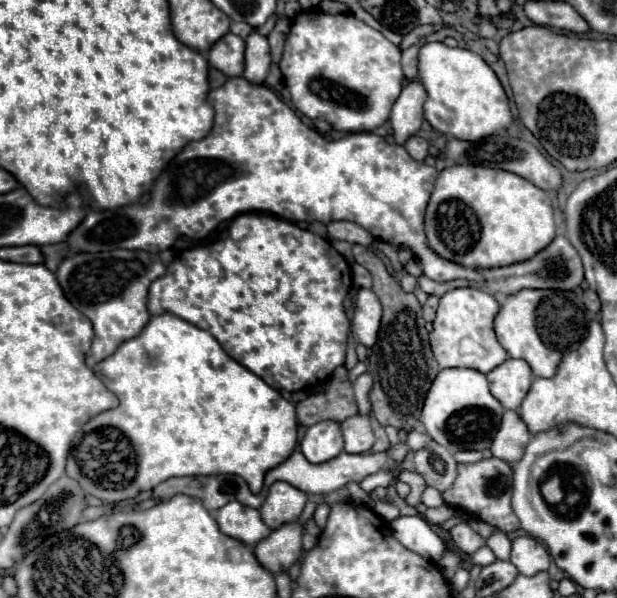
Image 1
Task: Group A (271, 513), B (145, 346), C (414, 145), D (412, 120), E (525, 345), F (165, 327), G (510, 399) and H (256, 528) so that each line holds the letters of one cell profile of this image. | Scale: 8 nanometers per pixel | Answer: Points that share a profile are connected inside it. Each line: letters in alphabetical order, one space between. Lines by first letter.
A
B F
C
D
E
G
H

